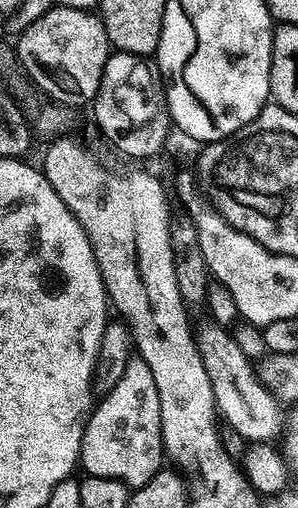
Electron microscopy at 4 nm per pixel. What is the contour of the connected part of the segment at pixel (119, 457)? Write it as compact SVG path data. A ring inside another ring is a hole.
M132 355L117 386L113 386L113 390L105 393L100 400L103 401L100 404L98 401L92 407L83 426L83 441L79 451L79 464L84 468L82 471L89 476L119 480L131 490L145 486L145 482L152 480L165 464L161 438L161 402L157 398L157 382L153 382L153 370L149 370L139 355Z

